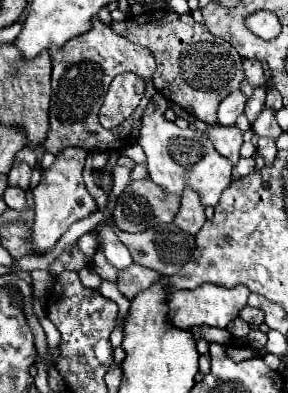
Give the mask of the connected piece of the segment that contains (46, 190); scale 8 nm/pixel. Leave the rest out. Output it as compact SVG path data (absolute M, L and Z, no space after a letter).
M65 148L61 154L57 154L57 160L53 162L53 166L49 170L45 170L39 186L33 188L35 224L31 228L31 234L33 234L31 242L39 254L51 250L73 222L77 222L79 218L85 218L97 210L97 204L95 204L93 196L87 192L85 182L83 182L85 156L87 156L87 152L83 148Z

